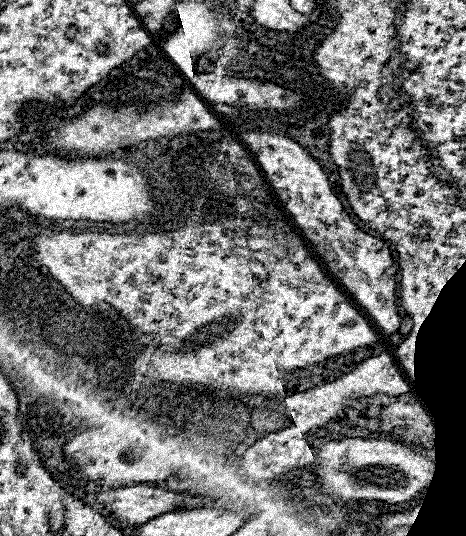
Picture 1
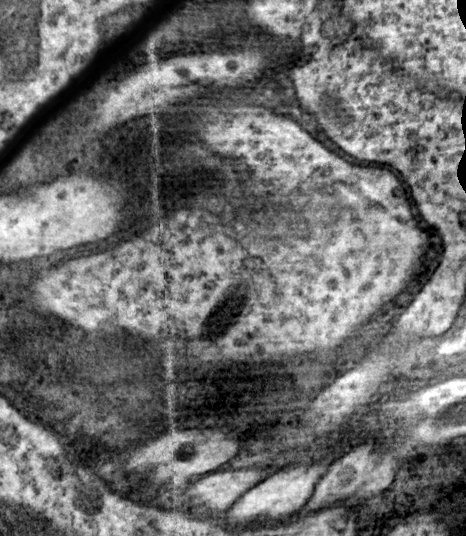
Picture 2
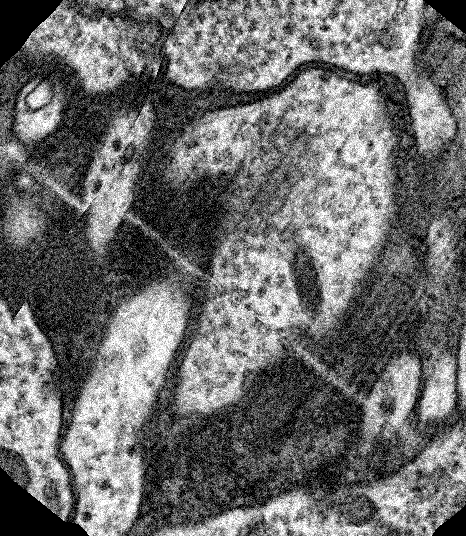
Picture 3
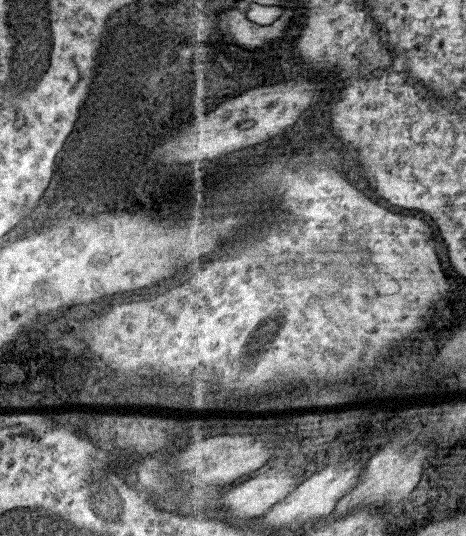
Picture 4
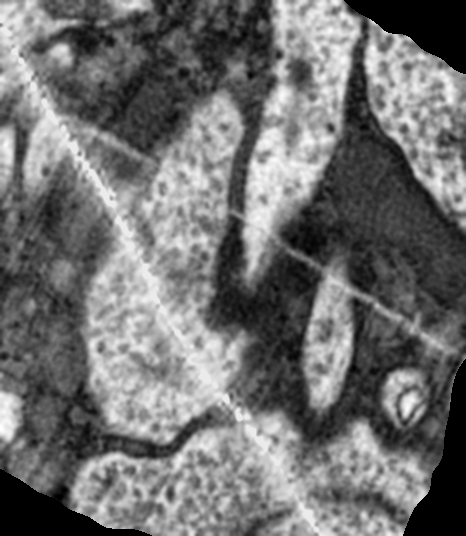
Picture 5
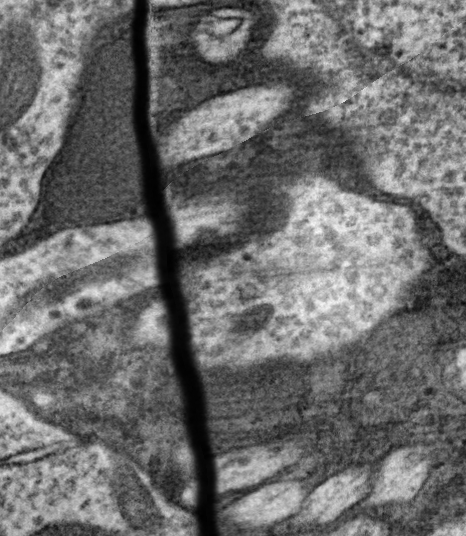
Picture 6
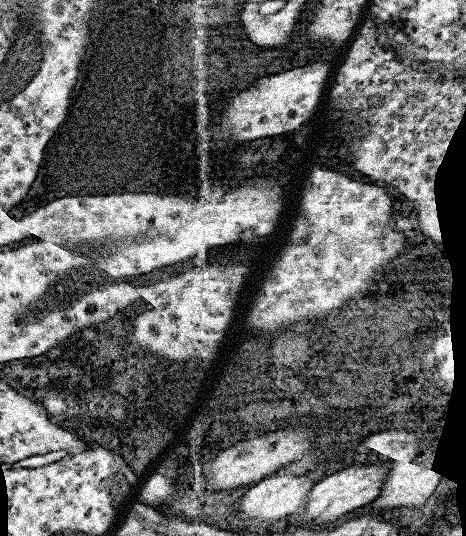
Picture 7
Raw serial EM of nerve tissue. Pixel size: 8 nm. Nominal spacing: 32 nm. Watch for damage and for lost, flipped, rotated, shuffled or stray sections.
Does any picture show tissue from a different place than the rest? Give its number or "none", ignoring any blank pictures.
none

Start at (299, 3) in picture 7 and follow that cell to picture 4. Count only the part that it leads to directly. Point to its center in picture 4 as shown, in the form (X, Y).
(233, 24)

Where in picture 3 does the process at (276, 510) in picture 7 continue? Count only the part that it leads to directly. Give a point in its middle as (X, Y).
(440, 400)

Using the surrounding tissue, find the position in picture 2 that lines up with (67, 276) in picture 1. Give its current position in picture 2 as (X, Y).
(63, 310)

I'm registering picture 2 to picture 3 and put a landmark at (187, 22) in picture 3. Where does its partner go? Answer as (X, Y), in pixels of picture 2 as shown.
(349, 51)

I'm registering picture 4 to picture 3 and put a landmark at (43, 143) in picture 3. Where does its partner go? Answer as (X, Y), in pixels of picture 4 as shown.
(225, 45)

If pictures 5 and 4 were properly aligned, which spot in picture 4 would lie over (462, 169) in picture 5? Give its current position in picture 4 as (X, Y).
(38, 91)

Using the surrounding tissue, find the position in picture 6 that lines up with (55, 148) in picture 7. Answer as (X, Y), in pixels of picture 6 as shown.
(54, 178)

